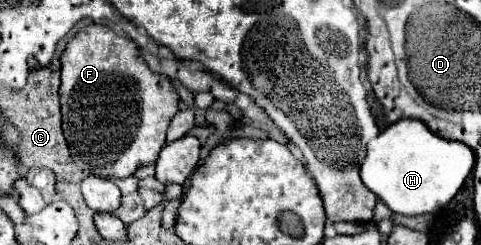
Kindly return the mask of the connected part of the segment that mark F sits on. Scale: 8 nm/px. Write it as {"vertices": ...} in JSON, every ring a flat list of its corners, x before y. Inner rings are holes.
{"vertices":[[88,25,68,41,62,57,62,129,74,163,88,175,104,179,130,177,136,169,154,165,160,149,166,145,166,129,178,113,178,93,170,79,150,71,138,45,104,25]]}

